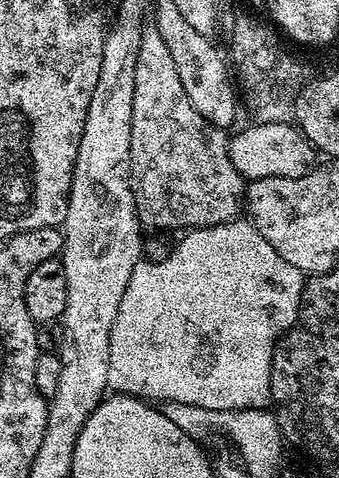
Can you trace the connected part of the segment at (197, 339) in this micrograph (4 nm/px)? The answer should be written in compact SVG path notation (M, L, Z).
M237 218L219 224L194 228L183 233L184 236L161 260L141 262L134 266L134 274L130 274L130 282L126 282L126 294L122 294L122 302L118 306L118 314L114 318L114 326L110 334L110 374L108 387L113 393L143 398L148 402L182 402L186 406L202 406L202 410L250 410L251 408L268 408L272 404L270 390L270 366L272 352L280 337L292 327L300 309L300 295L304 289L305 273L298 271L247 219Z

